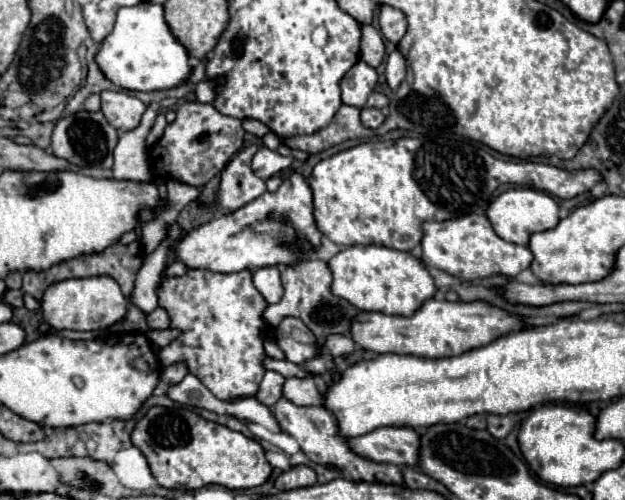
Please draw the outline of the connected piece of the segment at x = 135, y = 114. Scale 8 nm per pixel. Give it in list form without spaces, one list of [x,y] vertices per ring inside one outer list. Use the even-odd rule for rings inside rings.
[[[102,91],[102,113],[110,121],[110,125],[118,131],[130,131],[138,127],[146,105],[124,91]]]

